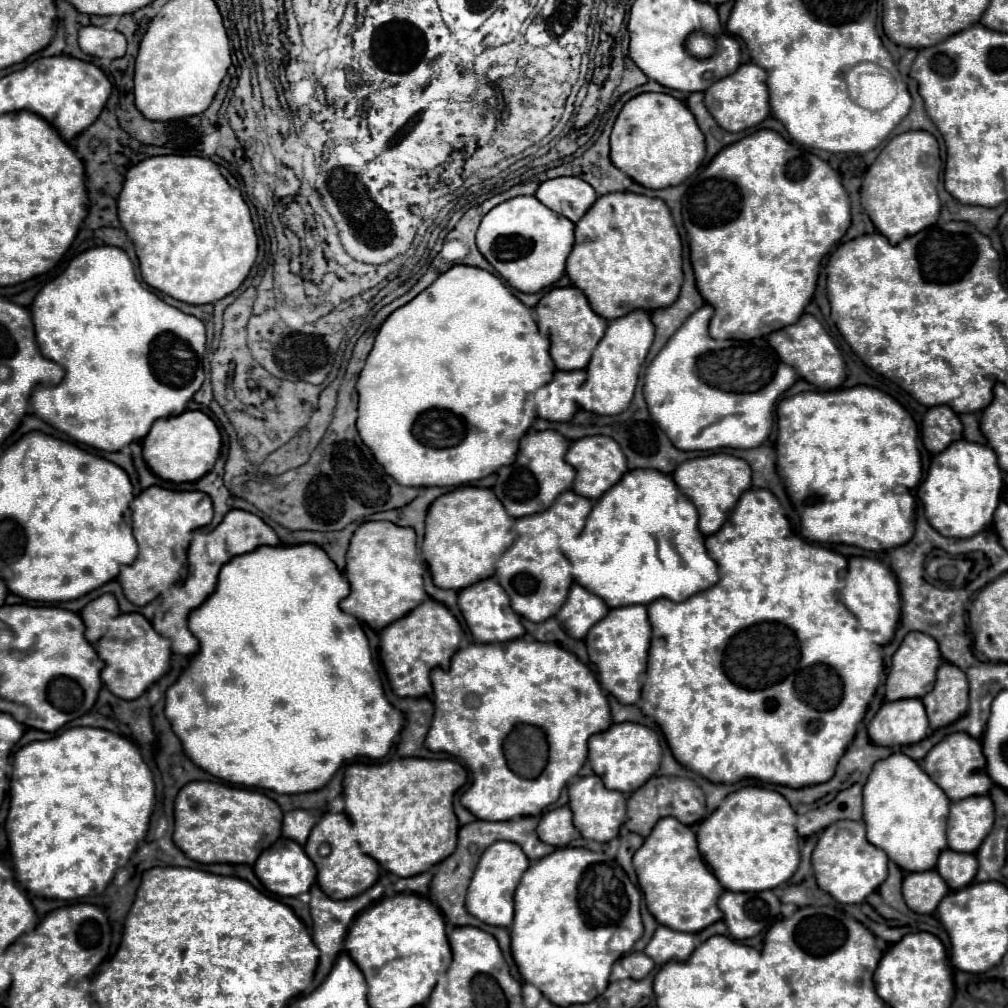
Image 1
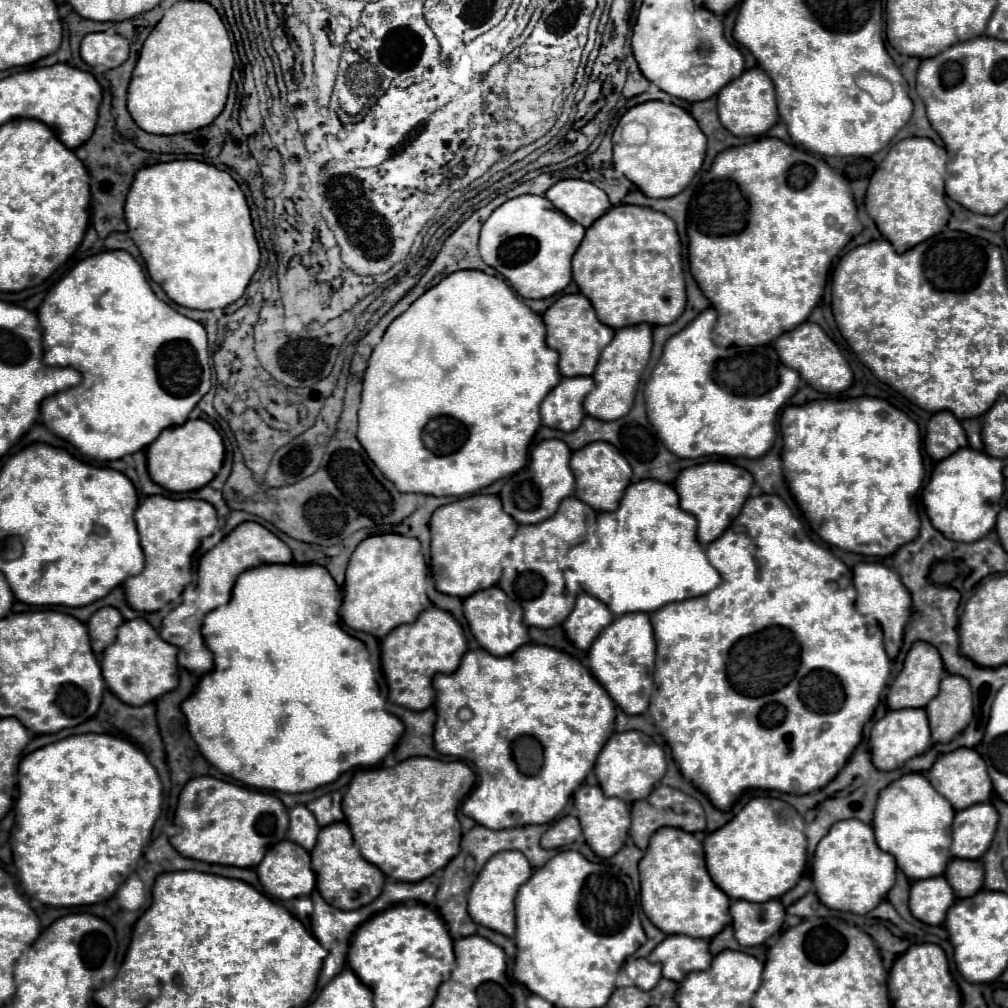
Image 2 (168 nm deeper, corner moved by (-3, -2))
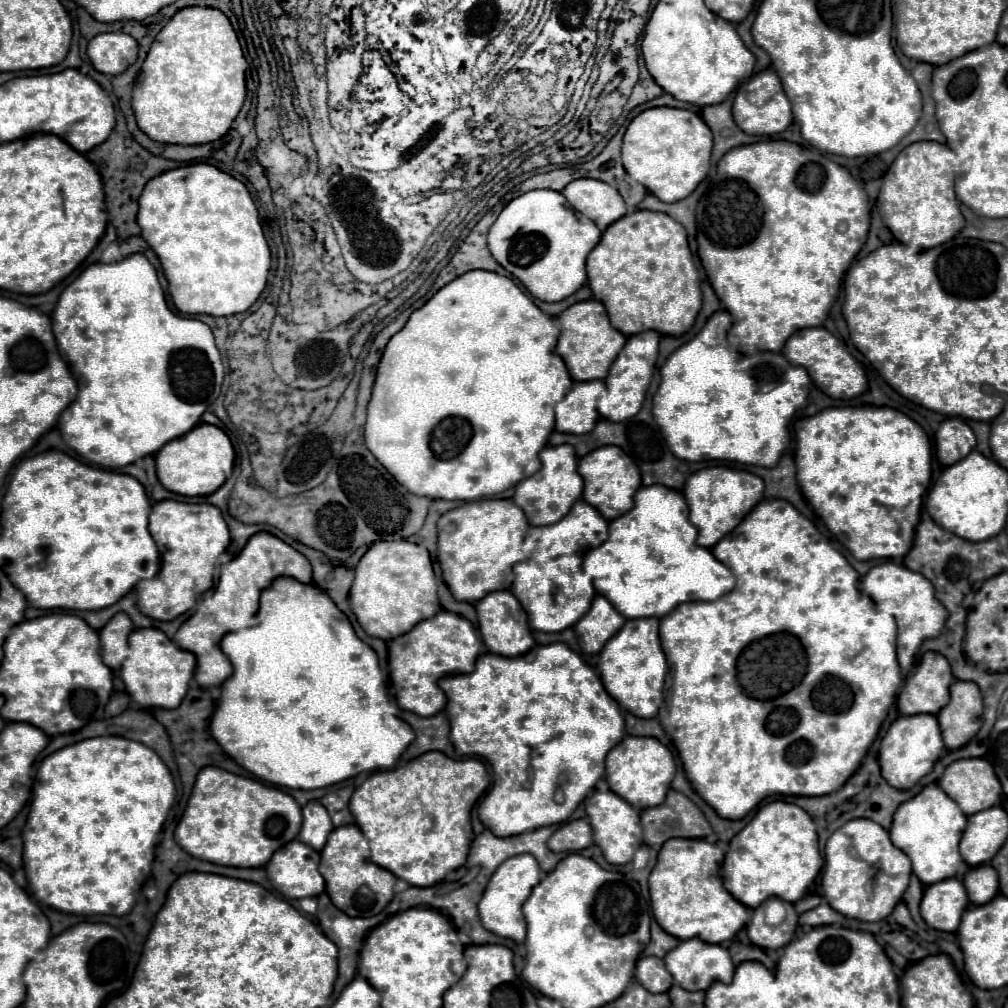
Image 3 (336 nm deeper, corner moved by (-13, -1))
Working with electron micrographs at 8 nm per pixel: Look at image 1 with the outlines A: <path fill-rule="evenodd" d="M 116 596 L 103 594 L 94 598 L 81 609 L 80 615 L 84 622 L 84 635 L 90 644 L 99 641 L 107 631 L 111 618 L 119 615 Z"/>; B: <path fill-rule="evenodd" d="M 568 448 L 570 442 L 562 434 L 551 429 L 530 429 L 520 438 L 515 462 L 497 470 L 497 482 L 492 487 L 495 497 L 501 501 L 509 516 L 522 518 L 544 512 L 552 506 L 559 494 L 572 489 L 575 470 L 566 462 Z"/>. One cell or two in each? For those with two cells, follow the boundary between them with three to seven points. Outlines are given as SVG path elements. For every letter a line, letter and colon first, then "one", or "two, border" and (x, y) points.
A: one
B: one

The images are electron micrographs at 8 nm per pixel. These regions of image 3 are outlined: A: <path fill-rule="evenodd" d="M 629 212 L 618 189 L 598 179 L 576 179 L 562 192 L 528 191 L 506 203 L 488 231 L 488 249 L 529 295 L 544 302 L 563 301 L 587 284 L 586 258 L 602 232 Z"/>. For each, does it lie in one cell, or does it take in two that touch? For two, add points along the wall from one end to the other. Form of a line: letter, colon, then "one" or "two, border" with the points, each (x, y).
A: two, border (561, 192), (577, 210), (587, 216), (603, 231)

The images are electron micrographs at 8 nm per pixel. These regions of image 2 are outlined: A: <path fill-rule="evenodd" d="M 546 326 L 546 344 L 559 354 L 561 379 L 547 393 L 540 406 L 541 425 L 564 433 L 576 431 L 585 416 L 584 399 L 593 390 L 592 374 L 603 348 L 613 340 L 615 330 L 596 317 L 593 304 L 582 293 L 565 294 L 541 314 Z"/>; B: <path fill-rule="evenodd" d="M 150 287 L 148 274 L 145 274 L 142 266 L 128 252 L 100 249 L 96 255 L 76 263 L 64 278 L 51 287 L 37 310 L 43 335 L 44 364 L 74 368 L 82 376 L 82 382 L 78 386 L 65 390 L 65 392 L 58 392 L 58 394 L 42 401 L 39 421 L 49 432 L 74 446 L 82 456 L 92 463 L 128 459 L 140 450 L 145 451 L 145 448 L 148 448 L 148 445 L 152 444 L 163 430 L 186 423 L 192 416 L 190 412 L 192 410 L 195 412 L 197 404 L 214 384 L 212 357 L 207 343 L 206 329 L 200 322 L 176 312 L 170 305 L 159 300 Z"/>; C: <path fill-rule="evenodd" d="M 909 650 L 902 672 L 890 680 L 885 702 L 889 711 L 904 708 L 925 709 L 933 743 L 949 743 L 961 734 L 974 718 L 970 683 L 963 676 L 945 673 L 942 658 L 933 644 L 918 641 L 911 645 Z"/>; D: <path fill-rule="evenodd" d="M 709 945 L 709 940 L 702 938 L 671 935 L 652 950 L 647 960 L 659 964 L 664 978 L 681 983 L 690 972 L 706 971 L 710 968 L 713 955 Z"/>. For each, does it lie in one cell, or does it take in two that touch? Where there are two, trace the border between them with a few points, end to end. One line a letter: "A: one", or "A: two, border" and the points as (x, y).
A: two, border (561, 377), (575, 375), (589, 375), (591, 377)
B: one
C: two, border (945, 673), (938, 685), (938, 692), (925, 708)
D: one

